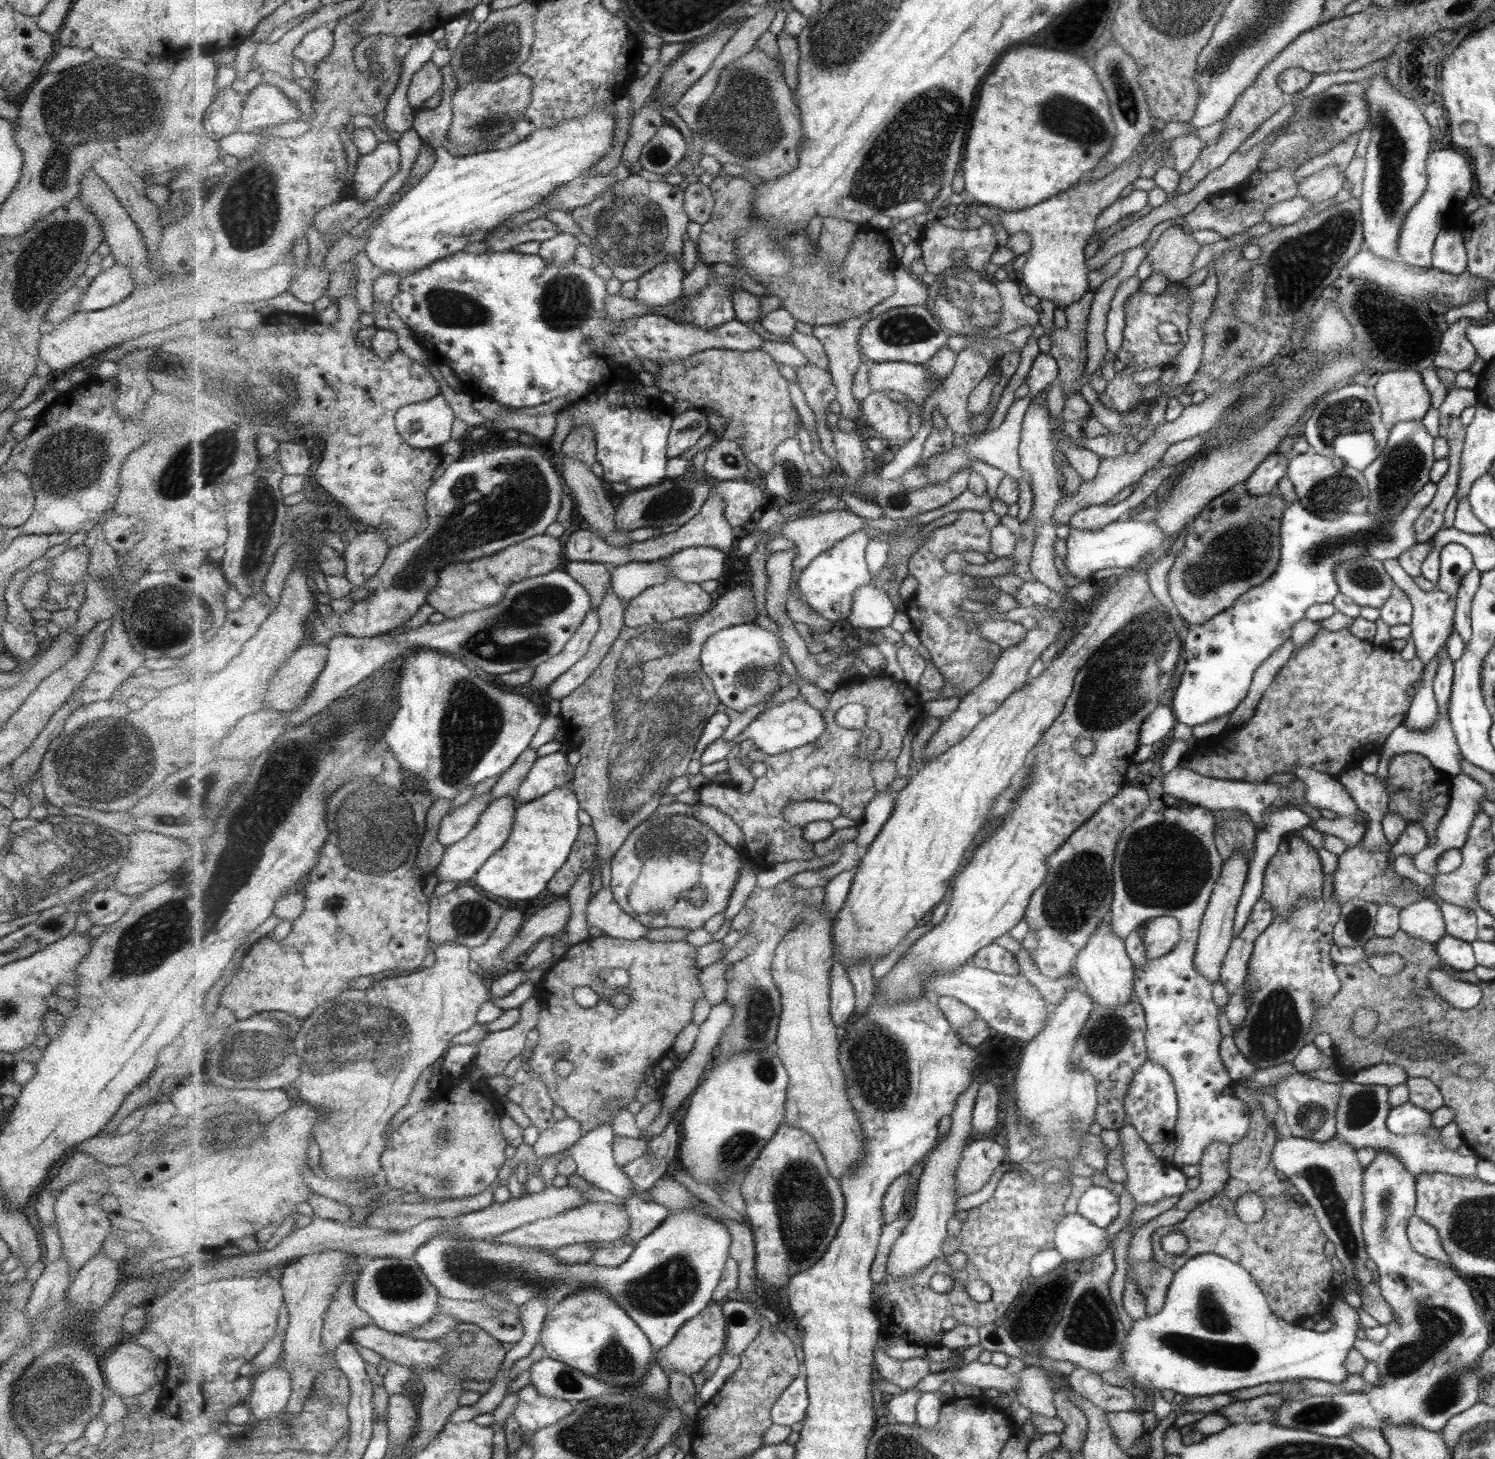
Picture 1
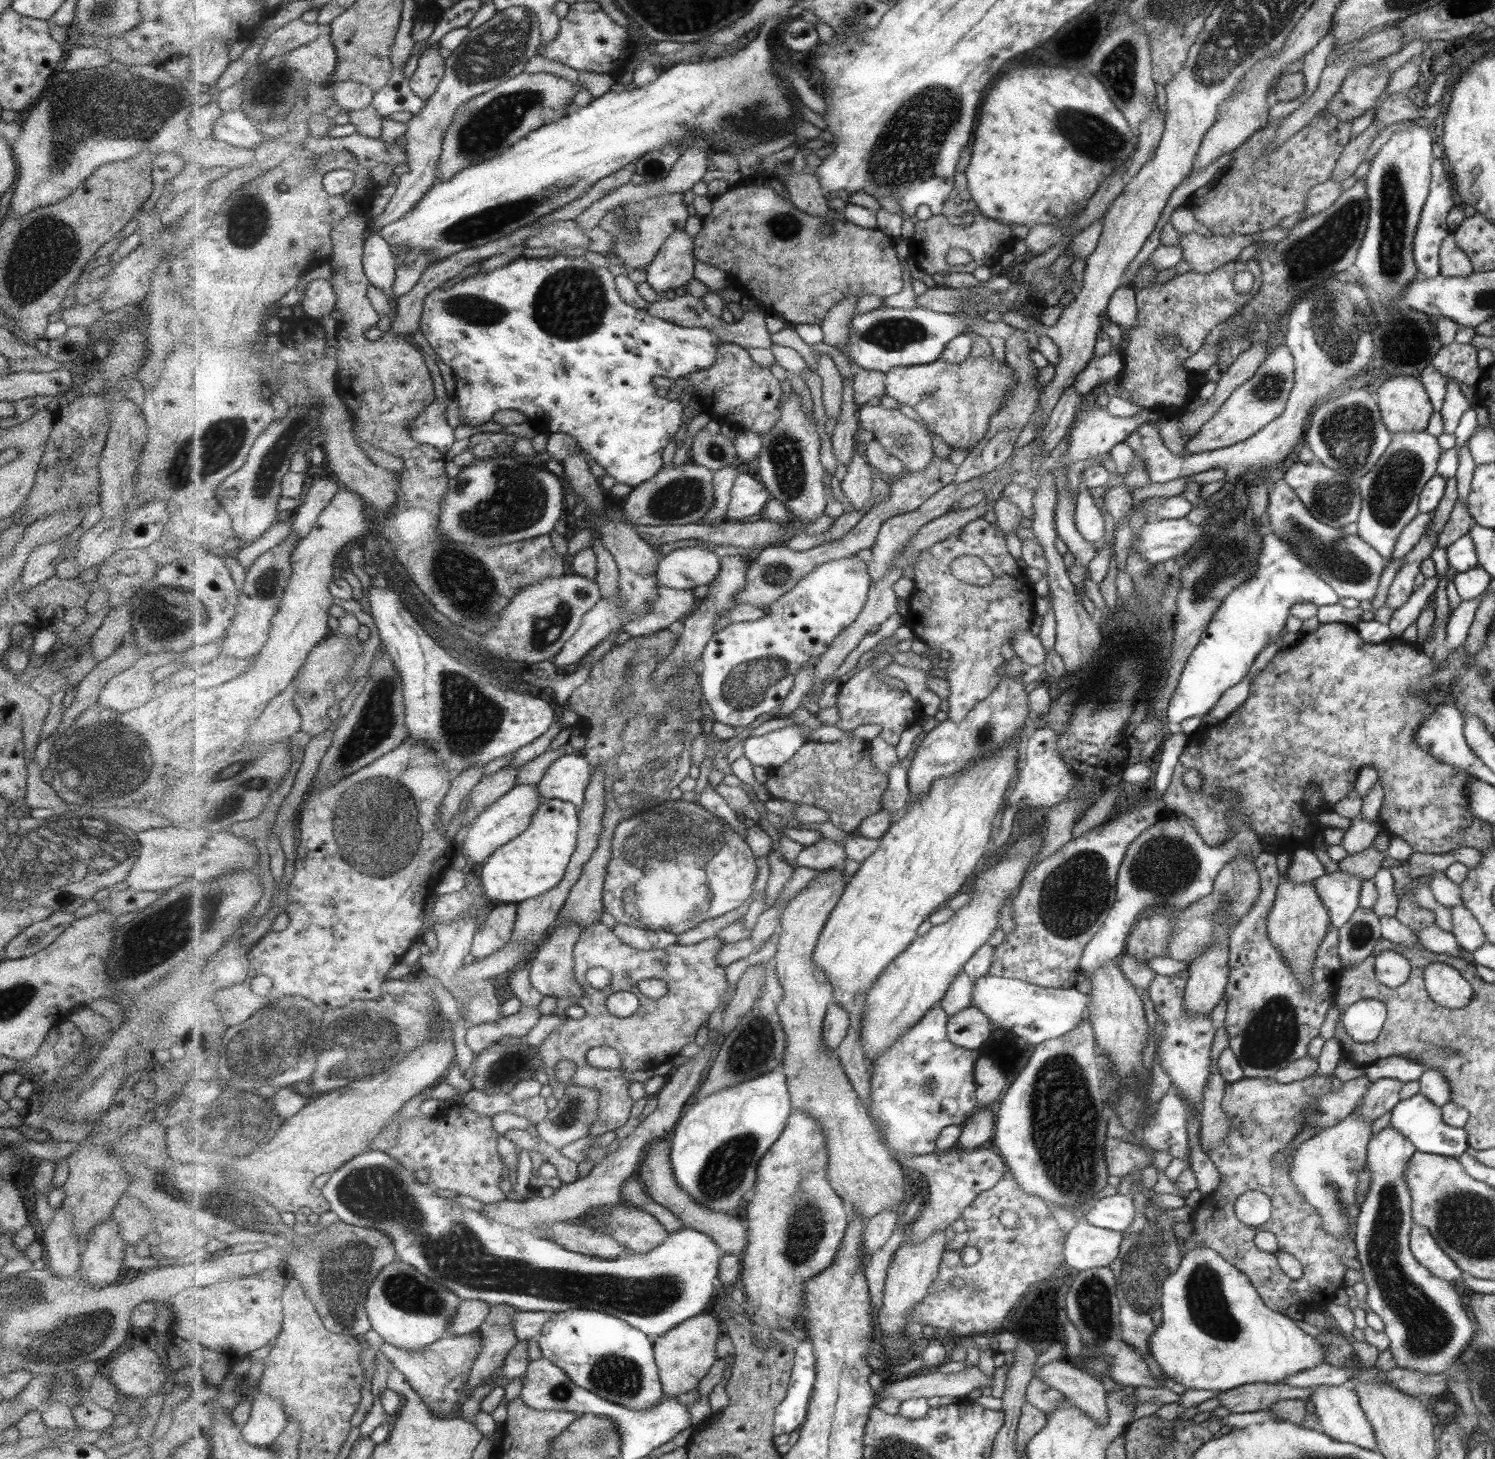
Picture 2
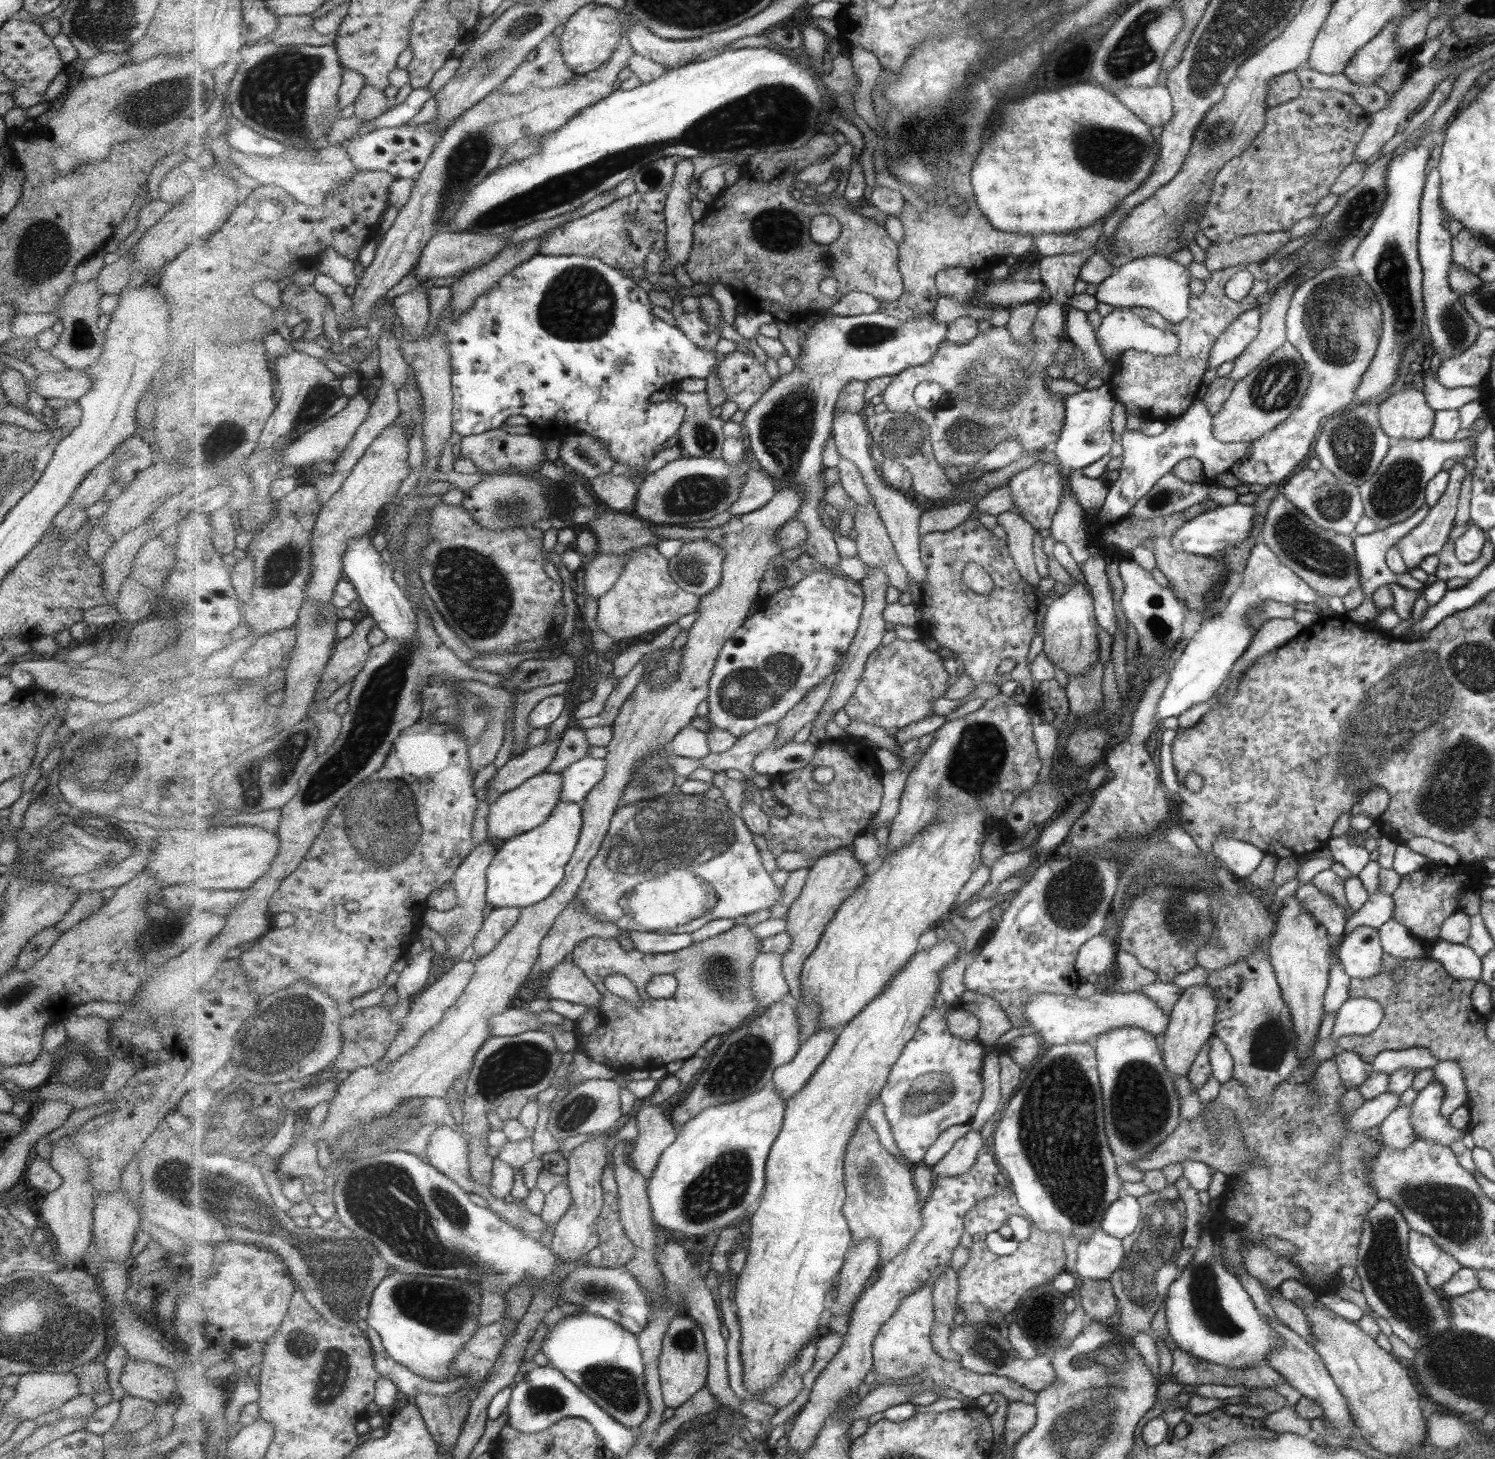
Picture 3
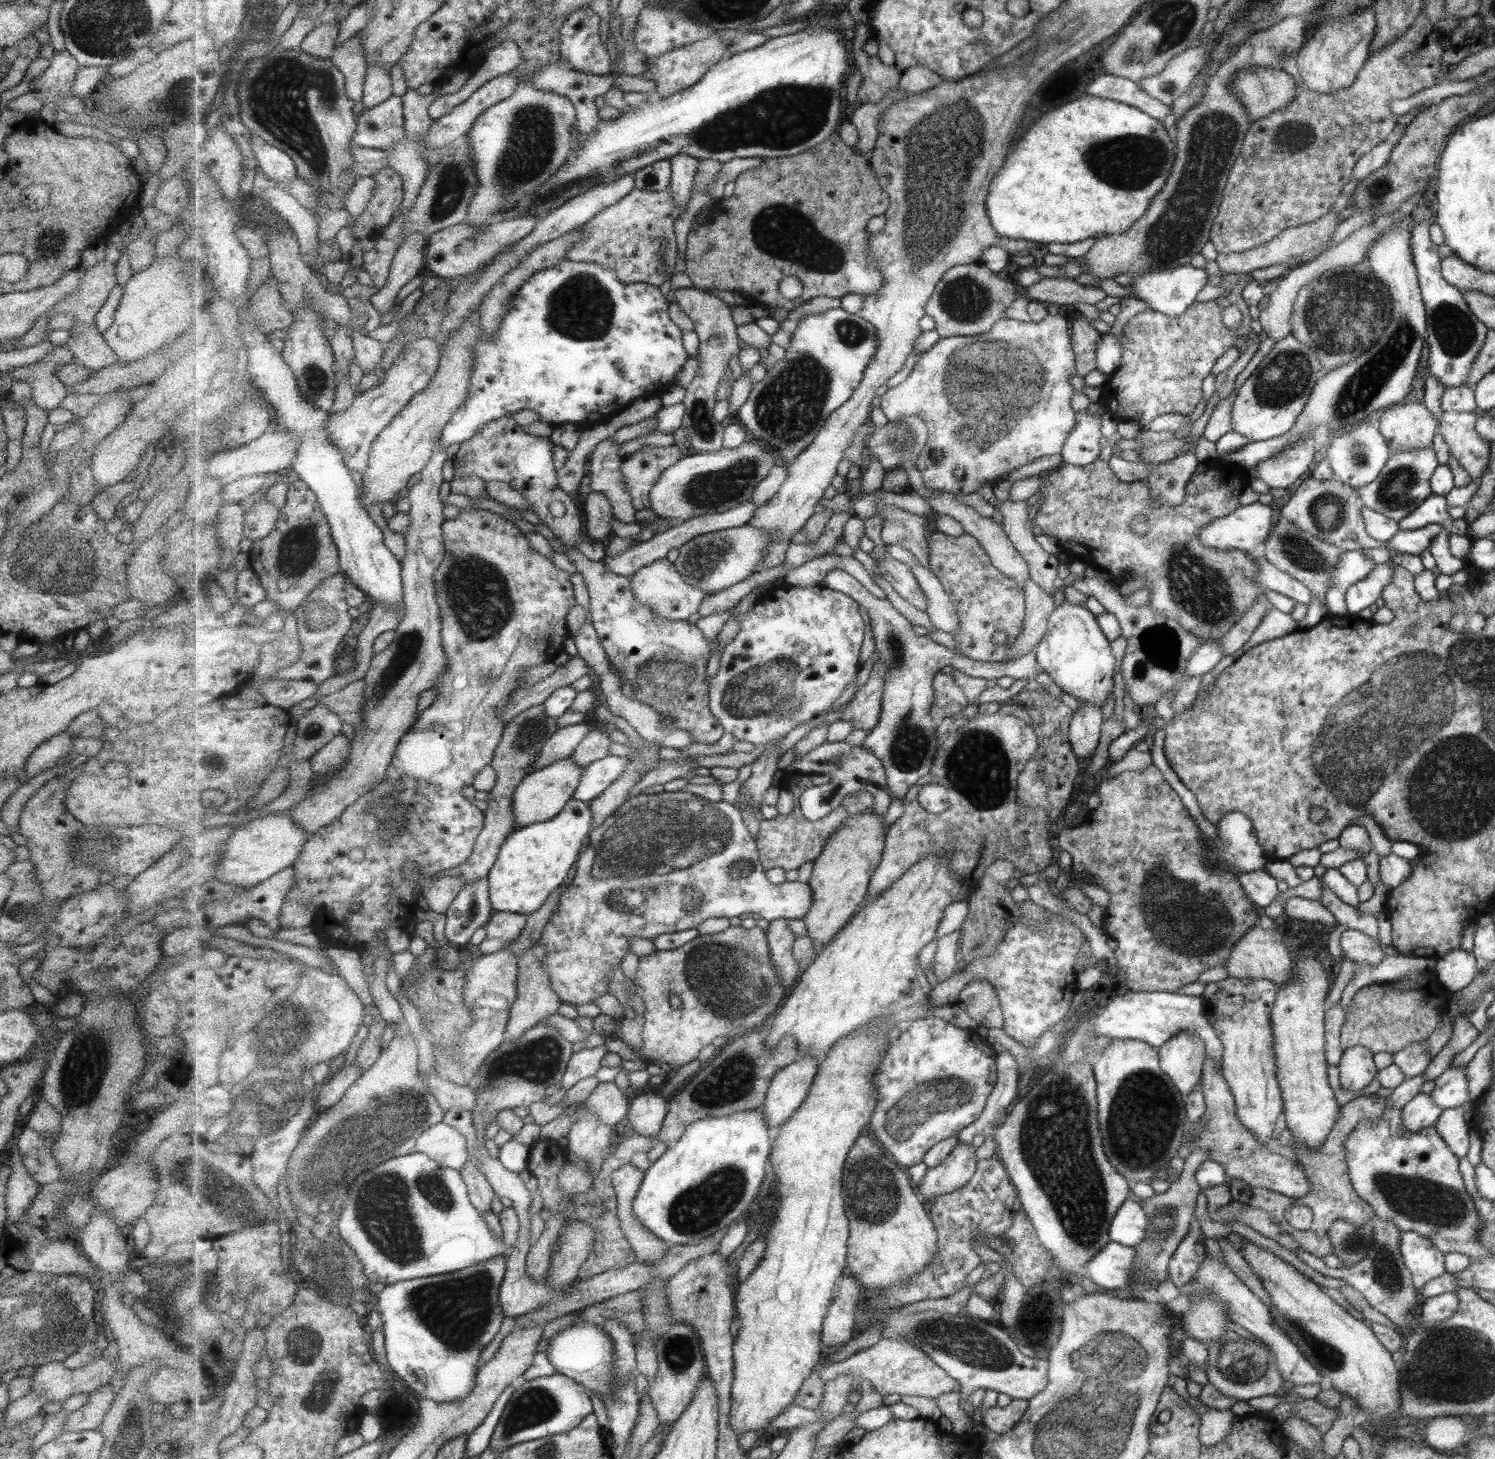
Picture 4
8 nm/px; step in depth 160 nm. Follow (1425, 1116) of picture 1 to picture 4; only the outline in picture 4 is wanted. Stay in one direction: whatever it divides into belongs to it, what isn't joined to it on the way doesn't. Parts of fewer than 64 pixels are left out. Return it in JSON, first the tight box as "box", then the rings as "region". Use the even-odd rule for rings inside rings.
{"box":[1430,1069,1474,1110],"region":[[[1447,1069],[1434,1080],[1434,1089],[1430,1092],[1431,1098],[1442,1110],[1448,1107],[1463,1106],[1466,1102],[1474,1103],[1469,1099],[1465,1069]]]}

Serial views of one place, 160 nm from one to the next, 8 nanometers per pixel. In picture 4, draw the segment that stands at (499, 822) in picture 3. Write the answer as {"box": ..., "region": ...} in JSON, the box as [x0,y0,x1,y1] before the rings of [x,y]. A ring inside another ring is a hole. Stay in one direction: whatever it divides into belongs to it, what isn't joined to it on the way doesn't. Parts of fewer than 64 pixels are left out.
{"box":[513,757,584,829],"region":[[[569,757],[556,760],[553,764],[529,774],[519,784],[515,795],[513,795],[515,824],[522,829],[531,826],[531,824],[539,824],[555,819],[555,816],[558,816],[567,807],[567,804],[577,793],[577,789],[581,785],[583,770],[584,767]]]}

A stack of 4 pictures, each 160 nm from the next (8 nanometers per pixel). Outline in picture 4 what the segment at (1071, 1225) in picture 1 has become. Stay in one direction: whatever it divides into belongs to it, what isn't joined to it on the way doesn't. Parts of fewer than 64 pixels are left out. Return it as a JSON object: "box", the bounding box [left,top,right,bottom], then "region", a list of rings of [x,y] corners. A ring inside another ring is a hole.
{"box":[1079,1241,1134,1290],"region":[[[1109,1241],[1079,1274],[1104,1290],[1125,1290],[1133,1281],[1130,1269],[1134,1259],[1133,1248]]]}

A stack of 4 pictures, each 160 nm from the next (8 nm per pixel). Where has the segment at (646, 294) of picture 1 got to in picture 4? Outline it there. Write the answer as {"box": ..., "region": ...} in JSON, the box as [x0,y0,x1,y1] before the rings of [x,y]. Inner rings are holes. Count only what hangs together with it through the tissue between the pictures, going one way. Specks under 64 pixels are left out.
{"box":[670,152,701,214],"region":[[[686,152],[675,155],[670,161],[672,162],[672,181],[670,188],[674,192],[676,203],[683,214],[686,213],[685,204],[691,198],[691,189],[694,187],[695,177],[701,161],[700,158],[691,156]]]}

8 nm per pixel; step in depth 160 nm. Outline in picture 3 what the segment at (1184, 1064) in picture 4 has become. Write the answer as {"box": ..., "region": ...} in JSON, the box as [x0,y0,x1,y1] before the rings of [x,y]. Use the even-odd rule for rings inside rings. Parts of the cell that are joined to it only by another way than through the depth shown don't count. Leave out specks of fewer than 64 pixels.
{"box":[1159,985,1217,1076],"region":[[[1192,985],[1183,989],[1170,1011],[1170,1024],[1164,1031],[1159,1048],[1162,1049],[1163,1064],[1172,1076],[1184,1076],[1190,1070],[1201,1047],[1211,1039],[1214,1032],[1214,1012],[1217,1001],[1210,985]]]}

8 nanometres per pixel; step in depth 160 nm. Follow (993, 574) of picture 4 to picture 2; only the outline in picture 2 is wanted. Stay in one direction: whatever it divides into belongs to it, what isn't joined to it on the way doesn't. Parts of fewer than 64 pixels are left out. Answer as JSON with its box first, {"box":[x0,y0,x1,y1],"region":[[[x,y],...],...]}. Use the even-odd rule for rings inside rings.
{"box":[905,518,1035,722],"region":[[[982,518],[972,520],[961,530],[954,532],[949,538],[937,542],[932,547],[919,551],[919,556],[913,563],[915,593],[909,598],[908,615],[905,617],[908,628],[914,636],[926,643],[928,647],[941,649],[950,653],[951,662],[943,670],[943,677],[950,682],[951,694],[949,700],[949,719],[961,722],[976,704],[983,702],[1002,680],[1008,676],[1020,676],[1029,667],[1013,652],[1010,638],[1014,632],[1028,630],[1032,618],[1032,605],[1035,595],[1032,584],[1026,579],[1022,569],[1017,567],[1016,558],[1007,552],[1006,538],[1002,530],[995,523]],[[964,554],[971,554],[982,558],[995,575],[994,585],[979,587],[959,581],[950,567],[957,558]],[[1008,660],[1009,664],[1001,668],[995,675],[997,666]]]}

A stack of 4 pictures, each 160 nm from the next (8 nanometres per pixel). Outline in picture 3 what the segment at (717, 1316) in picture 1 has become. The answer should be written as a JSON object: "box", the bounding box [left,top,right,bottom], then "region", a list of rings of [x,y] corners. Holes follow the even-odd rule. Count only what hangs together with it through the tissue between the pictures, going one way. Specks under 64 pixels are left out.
{"box":[660,1315,710,1413],"region":[[[678,1315],[671,1322],[663,1340],[664,1347],[660,1358],[660,1375],[665,1405],[670,1413],[687,1405],[708,1381],[710,1356],[706,1347],[706,1337],[697,1321],[686,1315]]]}

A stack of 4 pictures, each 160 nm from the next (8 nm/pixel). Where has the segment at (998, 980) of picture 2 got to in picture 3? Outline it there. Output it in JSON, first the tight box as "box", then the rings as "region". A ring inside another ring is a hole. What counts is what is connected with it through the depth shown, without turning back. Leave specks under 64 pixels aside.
{"box":[1022,992,1170,1046],"region":[[[1038,992],[1022,1006],[1022,1015],[1037,1030],[1037,1036],[1046,1046],[1071,1042],[1090,1042],[1104,1032],[1123,1026],[1135,1026],[1149,1032],[1158,1040],[1159,1034],[1170,1024],[1170,1013],[1164,1012],[1147,995],[1141,993],[1093,993],[1088,997],[1061,996]]]}

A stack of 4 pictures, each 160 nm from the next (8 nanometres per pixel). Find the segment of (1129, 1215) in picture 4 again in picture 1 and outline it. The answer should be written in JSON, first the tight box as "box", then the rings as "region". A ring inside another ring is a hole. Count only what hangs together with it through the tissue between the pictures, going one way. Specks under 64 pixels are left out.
{"box":[1076,1185,1117,1229],"region":[[[1093,1185],[1079,1197],[1076,1212],[1091,1224],[1105,1229],[1114,1222],[1117,1210],[1117,1198],[1104,1187]]]}

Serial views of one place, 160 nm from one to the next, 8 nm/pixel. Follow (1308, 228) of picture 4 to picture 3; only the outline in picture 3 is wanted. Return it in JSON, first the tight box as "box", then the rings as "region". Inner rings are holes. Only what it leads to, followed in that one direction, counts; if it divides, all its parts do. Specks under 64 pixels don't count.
{"box":[1202,231,1290,272],"region":[[[1275,231],[1242,236],[1231,242],[1213,242],[1204,249],[1206,257],[1202,264],[1209,272],[1238,264],[1260,264],[1280,246],[1285,246],[1290,238],[1288,231]]]}

